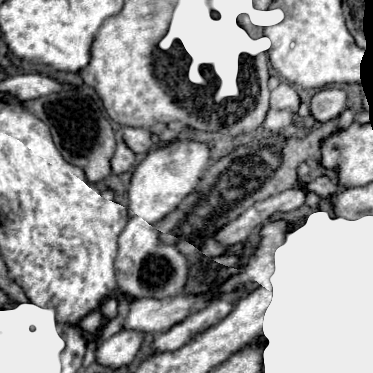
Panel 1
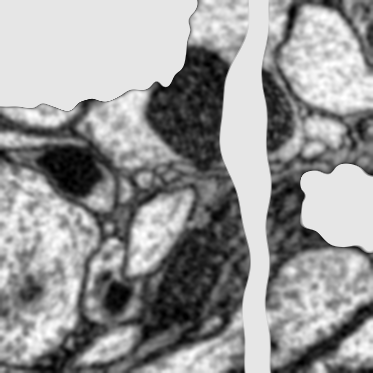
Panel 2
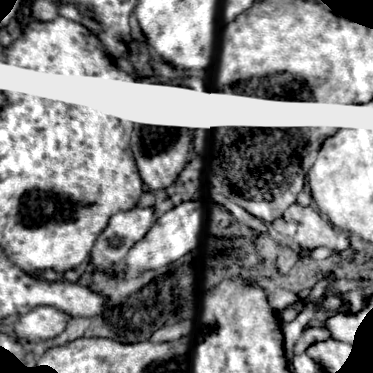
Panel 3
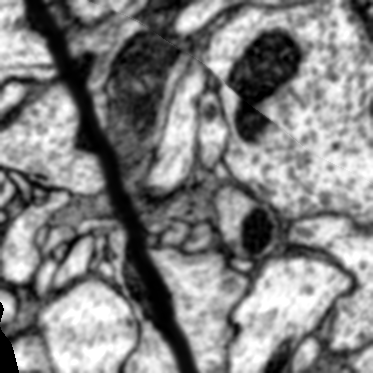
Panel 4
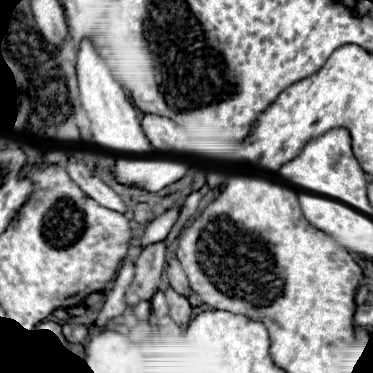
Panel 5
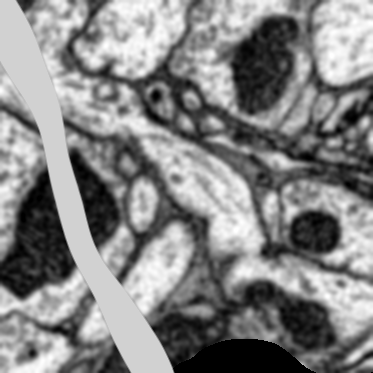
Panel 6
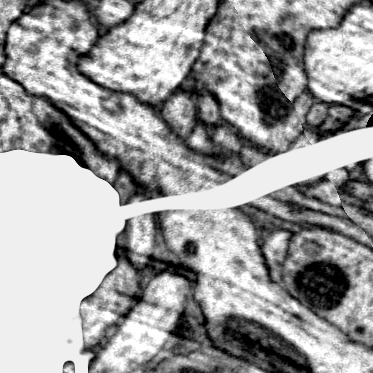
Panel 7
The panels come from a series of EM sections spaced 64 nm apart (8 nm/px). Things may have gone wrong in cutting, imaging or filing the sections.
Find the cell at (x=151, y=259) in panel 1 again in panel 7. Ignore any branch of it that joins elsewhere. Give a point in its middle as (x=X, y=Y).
(x=141, y=231)

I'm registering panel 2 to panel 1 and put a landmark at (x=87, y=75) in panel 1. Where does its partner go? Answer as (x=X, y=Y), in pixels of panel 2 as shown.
(x=70, y=129)

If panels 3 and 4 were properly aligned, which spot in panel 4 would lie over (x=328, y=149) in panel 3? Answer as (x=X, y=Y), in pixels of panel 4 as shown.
(x=131, y=322)

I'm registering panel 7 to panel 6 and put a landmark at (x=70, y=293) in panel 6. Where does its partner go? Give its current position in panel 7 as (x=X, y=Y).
(x=98, y=319)

